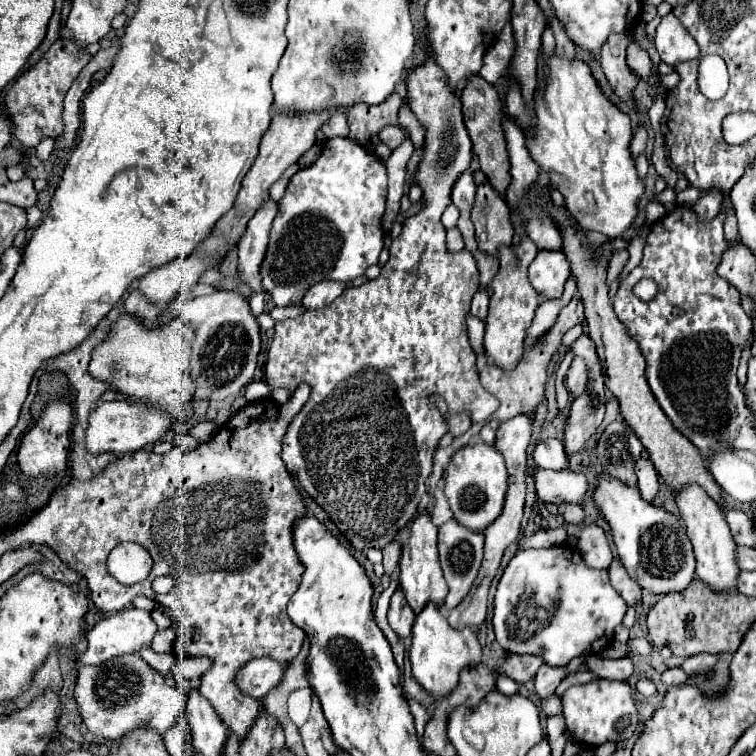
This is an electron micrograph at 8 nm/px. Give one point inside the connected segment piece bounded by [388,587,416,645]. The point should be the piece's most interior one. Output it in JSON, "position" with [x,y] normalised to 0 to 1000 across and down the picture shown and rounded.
{"position":[530,815]}

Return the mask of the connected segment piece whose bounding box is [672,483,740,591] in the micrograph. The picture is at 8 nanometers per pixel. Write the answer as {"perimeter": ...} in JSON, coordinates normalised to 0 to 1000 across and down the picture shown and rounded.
{"perimeter":[[[913,639],[910,644],[902,644],[899,649],[889,652],[894,671],[899,676],[899,684],[907,694],[910,710],[918,721],[918,734],[921,734],[921,761],[934,769],[944,782],[960,782],[960,779],[974,779],[974,766],[976,766],[976,747],[971,739],[971,726],[974,718],[966,708],[966,697],[958,687],[955,671],[921,639]]]}

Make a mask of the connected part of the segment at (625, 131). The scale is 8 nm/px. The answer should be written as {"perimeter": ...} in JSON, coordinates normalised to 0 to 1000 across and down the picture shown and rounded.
{"perimeter":[[[733,70],[725,75],[728,102],[720,104],[720,115],[714,115],[706,126],[706,152],[696,139],[688,112],[677,107],[669,112],[669,147],[683,163],[693,171],[698,187],[698,200],[712,221],[728,234],[730,247],[735,247],[749,269],[749,276],[762,290],[762,295],[772,306],[788,306],[802,313],[823,313],[831,306],[844,284],[844,266],[854,253],[852,237],[841,226],[841,213],[833,202],[836,187],[836,160],[828,149],[823,149],[794,118],[791,107],[786,104],[780,86],[770,78],[743,78]]]}

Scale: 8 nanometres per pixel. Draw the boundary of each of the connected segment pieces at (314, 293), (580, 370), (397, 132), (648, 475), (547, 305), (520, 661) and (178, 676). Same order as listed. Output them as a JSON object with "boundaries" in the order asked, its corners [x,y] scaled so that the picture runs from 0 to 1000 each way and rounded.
{"boundaries":[[[[421,374],[410,380],[410,385],[405,385],[405,390],[399,393],[399,403],[405,409],[434,406],[455,382],[458,382],[458,374]]],[[[762,472],[751,488],[751,496],[749,496],[749,512],[754,517],[757,525],[765,525],[772,520],[775,515],[775,507],[778,507],[778,485],[772,480],[772,475]]],[[[508,168],[503,173],[503,181],[516,197],[524,197],[534,187],[534,173],[529,168]]],[[[847,604],[841,610],[841,628],[844,628],[844,647],[847,647],[847,655],[854,660],[854,663],[862,663],[873,647],[873,639],[870,639],[870,626],[865,620],[865,612],[860,607],[852,607]]],[[[754,366],[751,374],[749,374],[746,388],[743,388],[738,396],[733,396],[733,398],[730,398],[730,396],[722,396],[722,398],[714,401],[706,425],[704,425],[701,435],[696,438],[696,446],[698,446],[698,448],[712,448],[714,443],[720,443],[720,440],[733,430],[733,422],[738,419],[741,409],[749,406],[749,401],[757,396],[759,388],[762,388],[762,369]]],[[[675,864],[669,874],[659,882],[659,893],[669,893],[685,903],[696,903],[706,898],[712,882],[717,880],[717,872],[709,866],[680,866]]],[[[238,869],[235,877],[230,880],[230,898],[233,898],[233,906],[241,906],[251,898],[259,898],[265,896],[270,888],[275,885],[275,874],[270,872],[251,872],[251,869]]]]}

